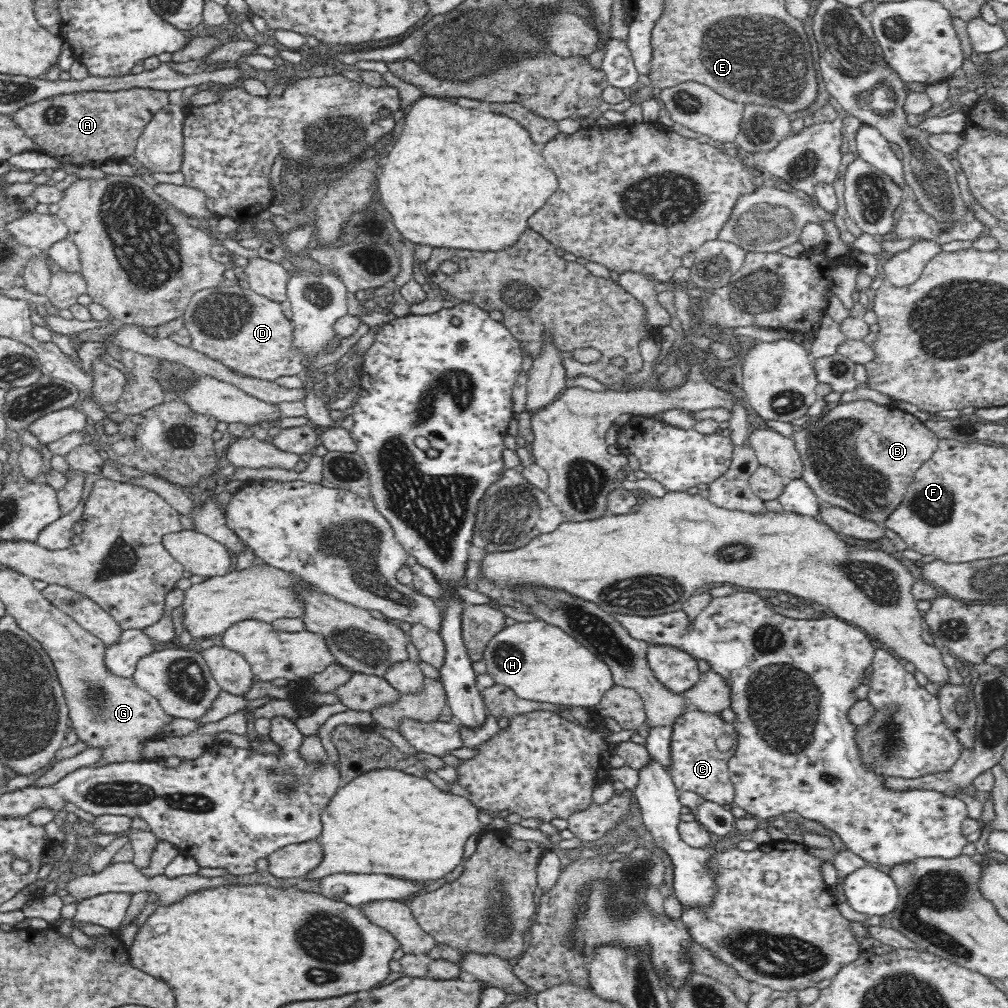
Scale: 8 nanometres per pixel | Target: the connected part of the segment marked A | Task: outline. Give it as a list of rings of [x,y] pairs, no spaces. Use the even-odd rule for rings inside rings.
[[[130,88],[116,92],[102,90],[74,92],[74,94],[62,94],[29,104],[11,113],[10,117],[36,144],[37,151],[56,158],[64,165],[84,164],[99,168],[108,160],[125,160],[135,155],[136,143],[144,127],[158,110],[168,106],[170,102],[168,97],[168,92],[151,88]]]

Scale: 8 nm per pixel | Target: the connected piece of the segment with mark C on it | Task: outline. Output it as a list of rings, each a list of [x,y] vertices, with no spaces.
[[[693,708],[682,718],[678,718],[672,730],[670,747],[672,747],[673,768],[670,774],[680,792],[690,790],[704,799],[721,805],[733,803],[735,788],[730,778],[728,764],[734,751],[722,754],[722,750],[718,750],[716,740],[722,736],[734,739],[735,732],[732,721],[728,722],[718,714],[703,713]]]

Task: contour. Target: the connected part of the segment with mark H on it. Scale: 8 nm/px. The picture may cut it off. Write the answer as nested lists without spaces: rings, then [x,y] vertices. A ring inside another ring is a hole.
[[[536,619],[518,622],[500,630],[489,642],[483,660],[487,674],[497,684],[511,689],[523,700],[562,705],[594,707],[615,683],[609,667],[558,626]]]

